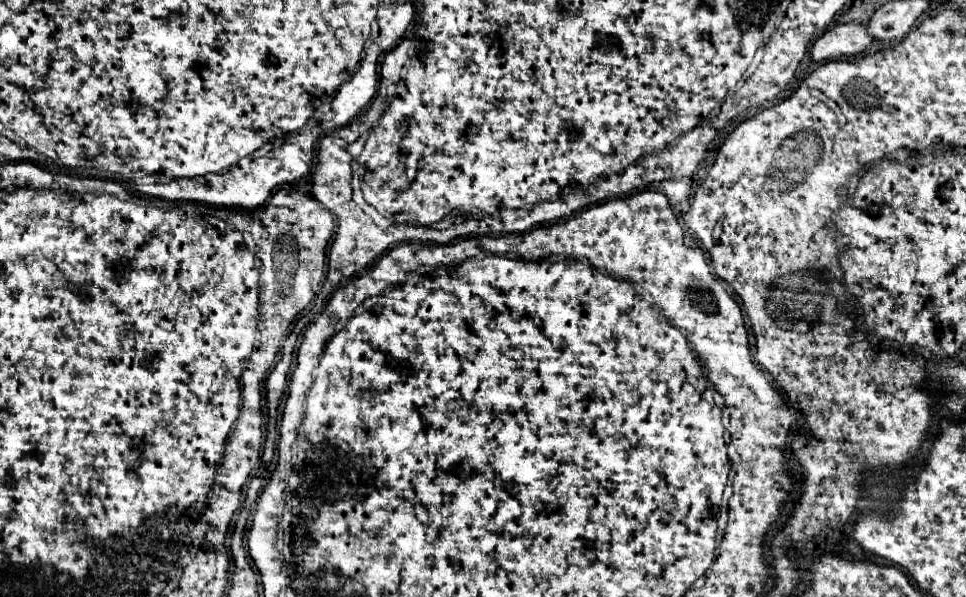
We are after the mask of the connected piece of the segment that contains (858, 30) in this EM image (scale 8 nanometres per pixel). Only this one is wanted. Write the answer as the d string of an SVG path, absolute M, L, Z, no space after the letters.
M855 22L837 24L817 38L817 42L811 48L811 60L827 62L831 58L857 56L865 52L871 42L873 42L873 36L869 34L867 26L855 24Z

